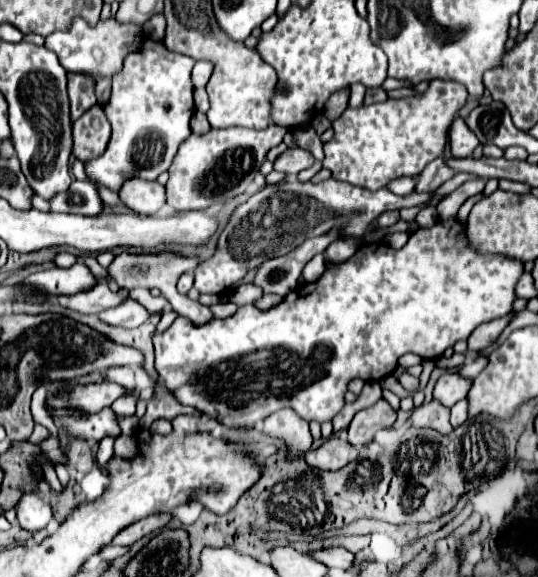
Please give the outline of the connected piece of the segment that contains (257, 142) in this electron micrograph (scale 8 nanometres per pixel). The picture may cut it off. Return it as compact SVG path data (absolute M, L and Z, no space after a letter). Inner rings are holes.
M270 123L266 129L246 129L246 127L230 127L230 129L212 129L204 135L190 135L168 173L170 179L166 183L166 203L174 211L192 211L192 209L208 209L214 203L224 203L240 193L252 183L260 165L266 159L270 147L282 143L286 135L286 127L278 127Z

